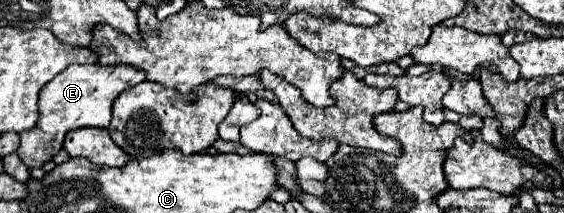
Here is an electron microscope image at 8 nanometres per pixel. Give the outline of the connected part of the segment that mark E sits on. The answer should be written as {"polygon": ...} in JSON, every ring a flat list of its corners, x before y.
{"polygon":[[70,65,62,73,58,73,52,81,48,81,38,99,40,119,36,127,26,133,20,133,18,157,26,167,42,167,50,161,64,145,64,137,72,129,80,127,108,127,112,119,112,103,126,89,146,79,144,71,138,71,128,65]]}

